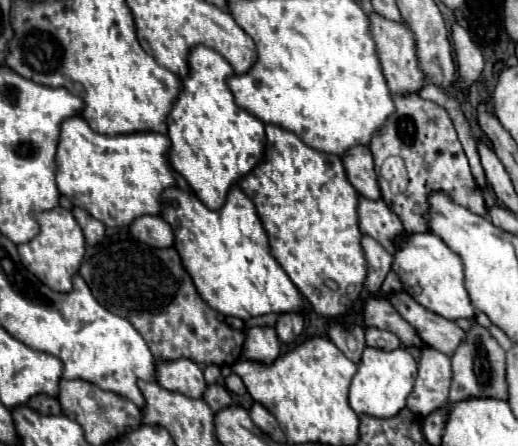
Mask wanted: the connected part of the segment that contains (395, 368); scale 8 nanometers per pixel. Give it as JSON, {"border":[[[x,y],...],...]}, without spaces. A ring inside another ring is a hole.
{"border":[[[367,348],[351,382],[349,404],[357,414],[367,414],[373,418],[393,418],[407,406],[407,396],[413,392],[415,378],[417,360],[405,348],[397,348],[391,352]]]}

